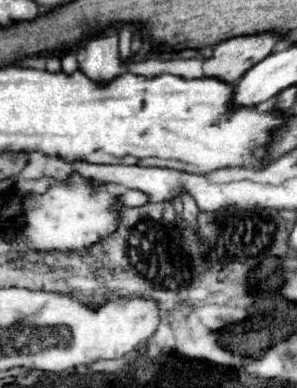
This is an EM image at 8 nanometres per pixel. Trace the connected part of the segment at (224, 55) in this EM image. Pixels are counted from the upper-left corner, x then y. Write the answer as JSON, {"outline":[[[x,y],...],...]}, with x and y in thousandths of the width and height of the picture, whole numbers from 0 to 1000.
{"outline":[[[865,85],[751,106],[724,116],[710,147],[684,157],[684,193],[785,214],[811,204],[811,193],[838,183],[859,162],[892,152],[933,101],[939,95],[926,95],[919,85]]]}

